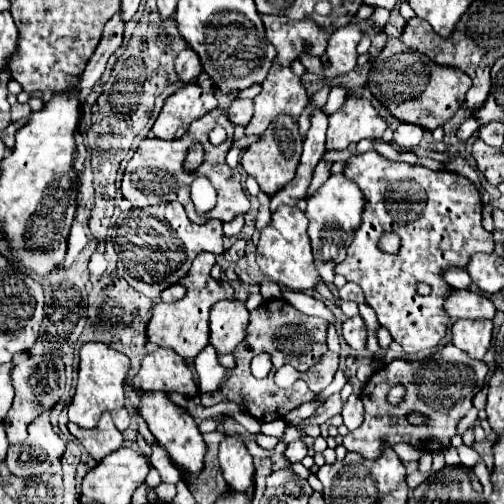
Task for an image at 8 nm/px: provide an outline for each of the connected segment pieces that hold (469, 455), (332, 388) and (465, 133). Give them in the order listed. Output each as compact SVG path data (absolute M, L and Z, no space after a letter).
M460 446L458 448L458 456L460 456L460 460L462 460L462 464L464 466L468 466L468 468L472 468L476 462L478 462L478 452L474 452L470 446Z
M338 370L338 372L336 372L336 376L334 376L334 380L332 380L332 384L330 384L326 390L322 390L320 398L322 398L322 400L326 400L328 396L332 396L332 394L340 392L340 390L344 388L344 384L346 384L346 382L348 382L348 380L346 380L346 374L344 374L342 370Z
M470 116L463 124L459 127L457 131L457 136L466 141L473 134L473 132L479 129L479 124L476 122L476 119L473 116Z

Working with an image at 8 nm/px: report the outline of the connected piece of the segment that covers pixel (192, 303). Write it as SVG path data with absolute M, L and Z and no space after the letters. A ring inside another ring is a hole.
M200 254L200 258L194 260L188 276L184 280L180 280L180 284L184 284L188 288L186 296L178 302L172 304L156 304L152 308L152 318L148 322L148 340L160 348L172 348L178 356L182 358L196 358L210 342L210 308L220 302L220 300L232 300L234 298L234 290L230 284L218 284L212 276L210 270L214 266L216 258L214 254Z

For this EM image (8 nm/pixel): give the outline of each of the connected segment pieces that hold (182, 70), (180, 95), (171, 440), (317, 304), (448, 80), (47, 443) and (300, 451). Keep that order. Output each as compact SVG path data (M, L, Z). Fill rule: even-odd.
M186 48L174 60L174 70L176 70L180 82L192 82L202 72L200 70L200 58L196 58L196 54L192 54L192 50Z
M186 84L166 100L152 132L156 138L176 140L196 118L206 116L216 106L218 102L212 92L202 90L198 84Z
M144 392L142 398L140 398L138 412L144 418L144 422L148 424L150 432L160 442L160 446L166 448L166 452L170 454L172 462L176 462L176 466L182 472L198 474L202 470L202 466L204 466L202 462L204 462L204 454L206 454L206 444L202 440L202 434L198 432L198 426L196 426L194 418L184 408L176 406L174 402L170 402L166 394L148 394L148 392Z
M282 290L282 298L284 298L286 302L290 302L296 310L300 310L300 312L304 312L304 314L308 314L308 316L322 316L322 318L326 318L330 324L336 324L336 322L338 322L336 316L324 306L324 302L318 300L318 298L314 298L314 296L308 296L308 294L304 294L304 292L296 294L296 292L292 292L292 290Z
M388 38L384 50L372 64L368 88L394 118L432 132L434 128L444 126L464 104L466 92L470 88L470 78L458 68L438 66L430 60L424 62L422 54L410 52L398 38ZM424 74L428 74L428 78L424 78Z
M44 412L28 426L26 442L8 448L6 464L18 478L28 478L28 474L40 474L40 464L54 462L56 458L60 458L64 454L64 448L66 442L52 430L50 418Z
M302 440L290 442L288 448L286 448L286 452L284 452L284 456L286 456L288 462L302 462L306 454L308 454L308 450L306 450L306 444Z

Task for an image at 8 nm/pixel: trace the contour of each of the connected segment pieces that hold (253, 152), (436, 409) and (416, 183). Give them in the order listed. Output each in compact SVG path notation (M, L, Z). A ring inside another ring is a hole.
M284 116L284 118L276 118L276 122L272 122L272 126L262 134L262 140L252 144L244 152L240 164L248 176L256 178L256 182L264 194L274 196L296 176L296 168L300 164L300 154L302 154L302 136L298 134L298 126L296 126L296 122L292 122L292 118Z
M452 344L444 346L440 352L424 358L424 364L422 362L394 360L394 362L382 366L378 372L374 372L372 378L366 382L366 386L360 394L360 398L364 402L364 424L358 430L348 432L342 440L342 444L346 446L348 452L358 452L368 460L372 460L372 458L376 460L382 454L384 446L398 444L398 442L406 442L406 444L410 444L422 452L442 452L450 446L450 438L456 434L456 424L470 410L474 394L480 392L482 386L486 384L486 374L488 374L488 366L484 362L472 362L472 358L468 358L462 350L456 350L456 346L452 346ZM398 384L402 384L406 388L406 398L402 404L392 406L386 402L386 394L392 386L398 386ZM408 414L422 414L426 418L426 422L420 426L414 426L406 420Z
M374 150L350 158L344 174L348 174L360 186L368 206L364 210L362 226L358 228L346 258L336 266L334 272L342 274L346 280L358 284L364 290L366 304L374 308L380 326L384 326L392 334L394 342L398 342L404 348L404 352L416 354L420 350L436 348L440 340L446 336L450 320L448 314L444 312L444 300L448 298L452 286L446 280L442 280L442 274L452 266L466 270L468 260L476 252L494 252L494 238L490 232L482 228L480 192L468 178L460 174L434 172L430 168L410 166L406 162L392 162ZM384 232L396 232L400 236L402 248L396 256L378 250L378 240ZM418 282L430 284L432 288L430 296L416 294Z

